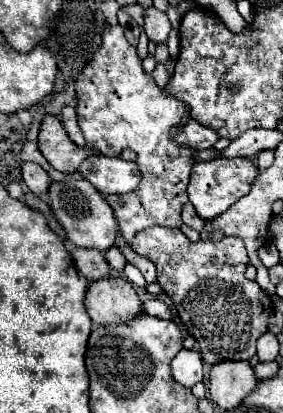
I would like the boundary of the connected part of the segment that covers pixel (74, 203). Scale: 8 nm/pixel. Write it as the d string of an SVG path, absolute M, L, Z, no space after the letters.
M73 179L67 181L53 181L49 185L49 199L51 199L51 211L57 217L59 225L65 229L67 237L77 247L91 247L99 251L107 251L115 243L115 233L119 231L113 209L109 203L101 197L101 193L89 185L85 179Z

